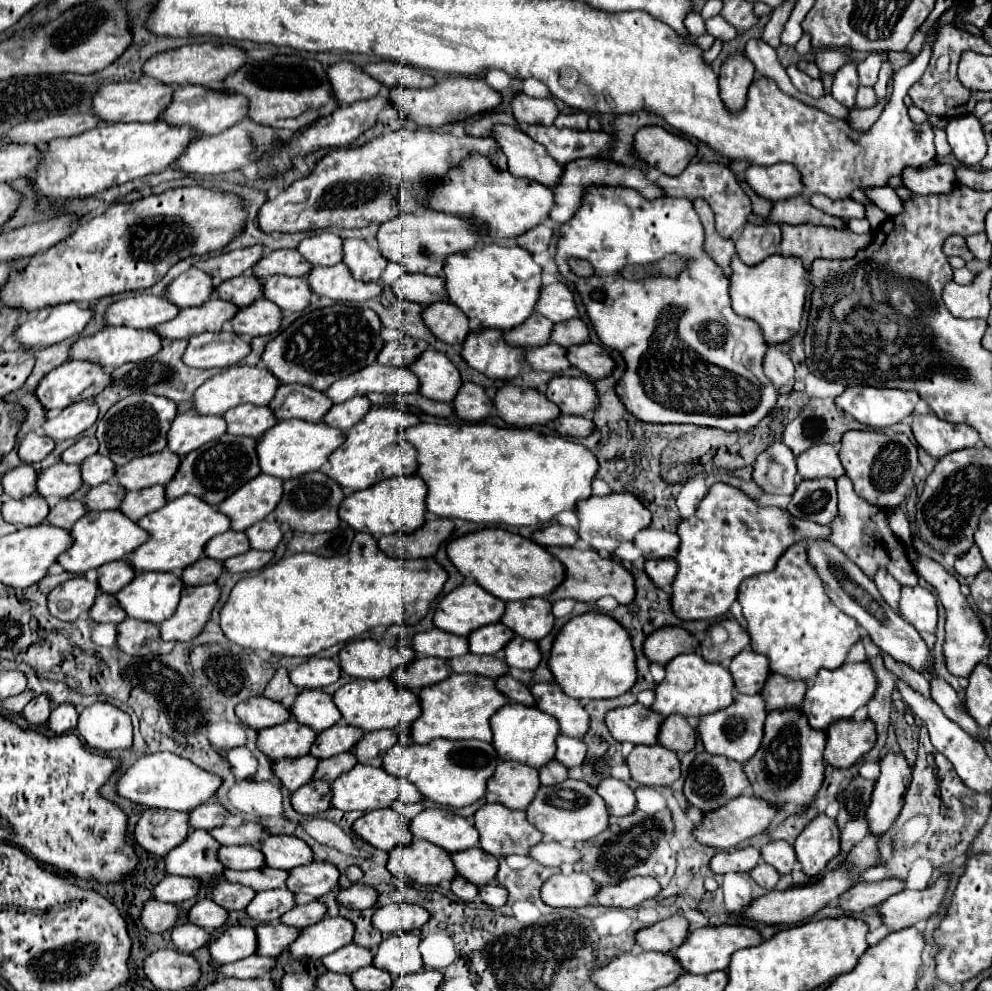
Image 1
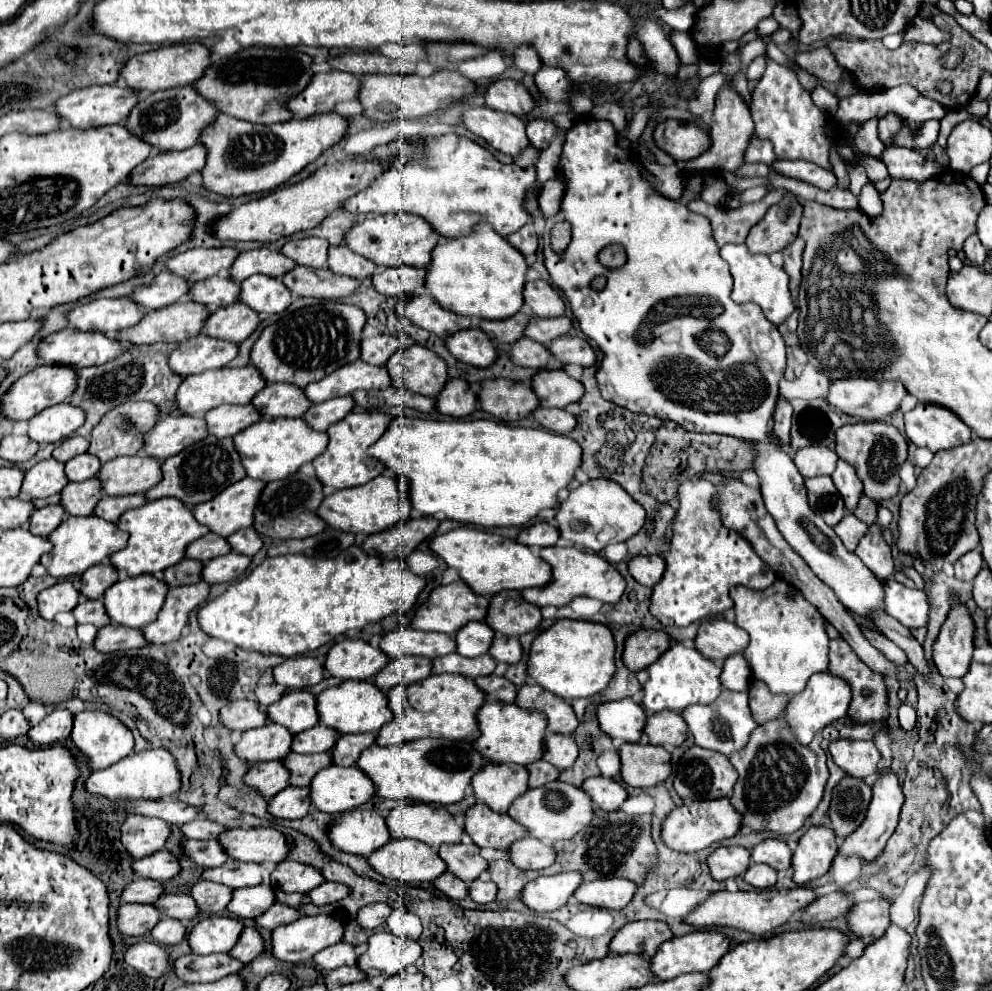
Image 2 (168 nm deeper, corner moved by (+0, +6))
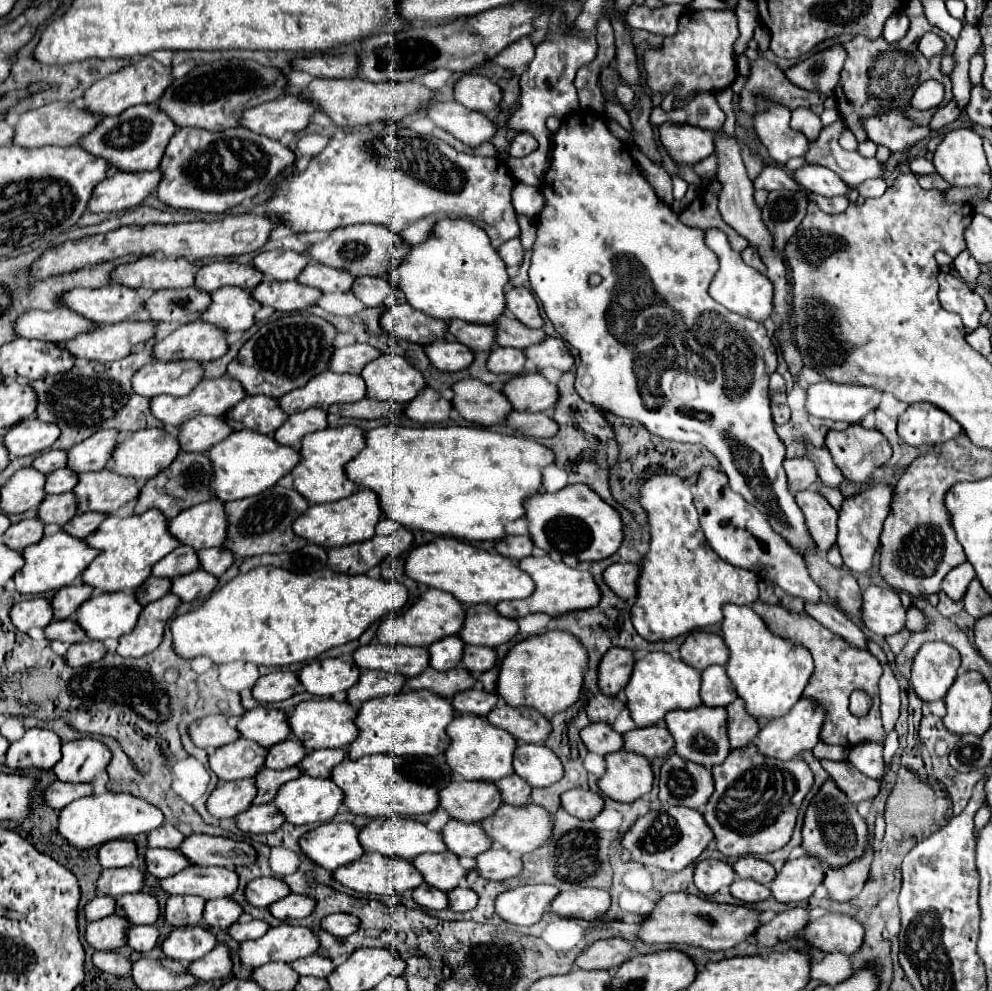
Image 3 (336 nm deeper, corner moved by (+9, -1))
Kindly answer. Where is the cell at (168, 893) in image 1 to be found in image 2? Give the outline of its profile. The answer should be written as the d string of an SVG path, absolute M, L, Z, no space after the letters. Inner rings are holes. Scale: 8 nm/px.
M134 879L122 893L122 903L156 903L164 895L164 883L152 879Z

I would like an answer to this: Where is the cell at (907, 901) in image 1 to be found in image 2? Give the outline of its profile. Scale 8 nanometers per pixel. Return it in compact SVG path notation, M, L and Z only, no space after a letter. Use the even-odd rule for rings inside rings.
M876 899L876 901L866 901L866 903L856 903L850 909L850 915L848 915L850 929L866 945L874 943L890 927L888 909L890 909L890 901L888 899Z

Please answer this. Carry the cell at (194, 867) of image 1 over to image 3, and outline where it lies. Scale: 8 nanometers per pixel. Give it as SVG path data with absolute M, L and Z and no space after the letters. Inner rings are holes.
M133 866L101 870L99 882L97 882L97 894L121 896L129 892L139 892L143 886L143 878L145 878L145 872Z

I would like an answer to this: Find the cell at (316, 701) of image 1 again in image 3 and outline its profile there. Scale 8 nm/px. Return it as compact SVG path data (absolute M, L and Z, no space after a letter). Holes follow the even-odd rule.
M255 706L253 710L241 716L241 720L237 722L237 730L241 738L253 740L263 748L279 744L289 738L287 712L265 708L265 706Z

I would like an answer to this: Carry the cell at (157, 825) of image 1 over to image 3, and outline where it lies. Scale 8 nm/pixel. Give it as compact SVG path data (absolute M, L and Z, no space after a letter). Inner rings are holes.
M115 840L103 844L97 852L97 858L103 868L125 868L135 862L137 848L129 840Z

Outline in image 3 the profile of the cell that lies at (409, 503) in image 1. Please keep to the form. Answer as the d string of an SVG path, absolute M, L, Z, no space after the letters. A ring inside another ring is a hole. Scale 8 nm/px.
M357 490L351 496L331 502L331 504L315 504L309 506L293 524L293 530L299 538L305 538L307 542L319 544L323 548L337 548L337 546L347 546L355 542L369 540L375 534L375 526L379 522L381 508L377 494L371 490Z

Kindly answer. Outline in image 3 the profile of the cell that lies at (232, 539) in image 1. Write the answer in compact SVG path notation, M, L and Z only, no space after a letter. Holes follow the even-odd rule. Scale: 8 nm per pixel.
M177 546L173 552L169 552L163 560L159 560L151 574L157 578L175 578L189 572L195 572L199 568L199 560L195 550L189 546Z

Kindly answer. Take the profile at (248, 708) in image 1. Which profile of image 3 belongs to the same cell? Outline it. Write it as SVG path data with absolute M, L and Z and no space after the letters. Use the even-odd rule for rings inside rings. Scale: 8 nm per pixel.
M211 714L201 720L195 720L187 732L193 744L205 750L231 744L239 738L239 732L227 724L227 718L223 714L217 714L217 716Z

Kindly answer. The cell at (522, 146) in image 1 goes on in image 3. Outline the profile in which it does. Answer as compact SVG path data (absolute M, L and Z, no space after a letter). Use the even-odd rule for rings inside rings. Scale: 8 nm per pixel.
M431 102L427 106L427 116L443 130L459 138L467 146L479 146L491 142L497 126L481 112L467 110L457 102Z

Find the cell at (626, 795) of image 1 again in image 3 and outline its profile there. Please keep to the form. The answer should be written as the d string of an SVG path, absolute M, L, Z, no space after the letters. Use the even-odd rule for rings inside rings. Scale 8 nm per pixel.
M573 788L561 794L561 806L575 818L591 820L603 810L603 800L589 788Z

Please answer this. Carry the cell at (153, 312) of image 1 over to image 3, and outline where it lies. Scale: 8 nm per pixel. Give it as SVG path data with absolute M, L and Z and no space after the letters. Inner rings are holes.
M25 310L15 322L15 334L21 338L37 338L43 342L63 342L75 338L79 332L95 328L95 322L85 320L83 316L71 310Z

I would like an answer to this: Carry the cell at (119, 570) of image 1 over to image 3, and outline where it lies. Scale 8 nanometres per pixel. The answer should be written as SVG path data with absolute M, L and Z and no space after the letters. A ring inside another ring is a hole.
M73 584L73 586L61 588L51 600L55 620L71 618L75 614L75 610L91 596L91 592L93 592L93 588L85 586L85 584Z

